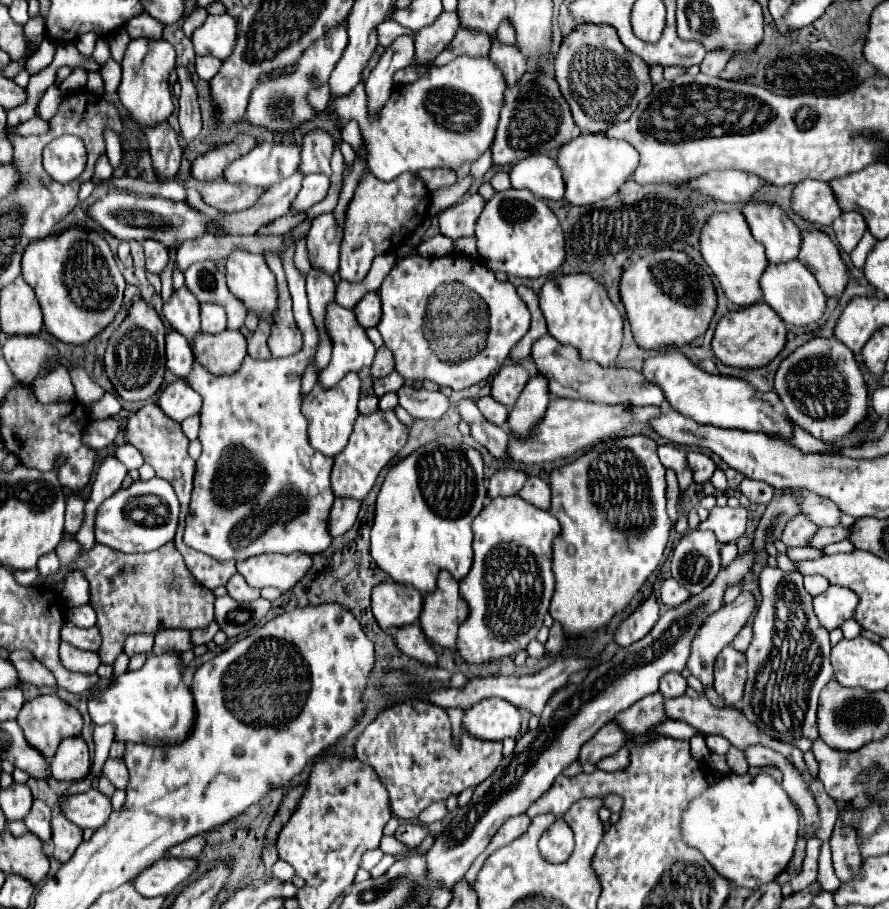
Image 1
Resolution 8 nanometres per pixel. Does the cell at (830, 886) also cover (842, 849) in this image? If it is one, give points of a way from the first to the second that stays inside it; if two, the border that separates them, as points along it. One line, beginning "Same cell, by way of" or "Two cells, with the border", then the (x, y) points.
Two cells, with the border (829, 841), (830, 849), (833, 855), (833, 868), (835, 868), (835, 874), (842, 883)

